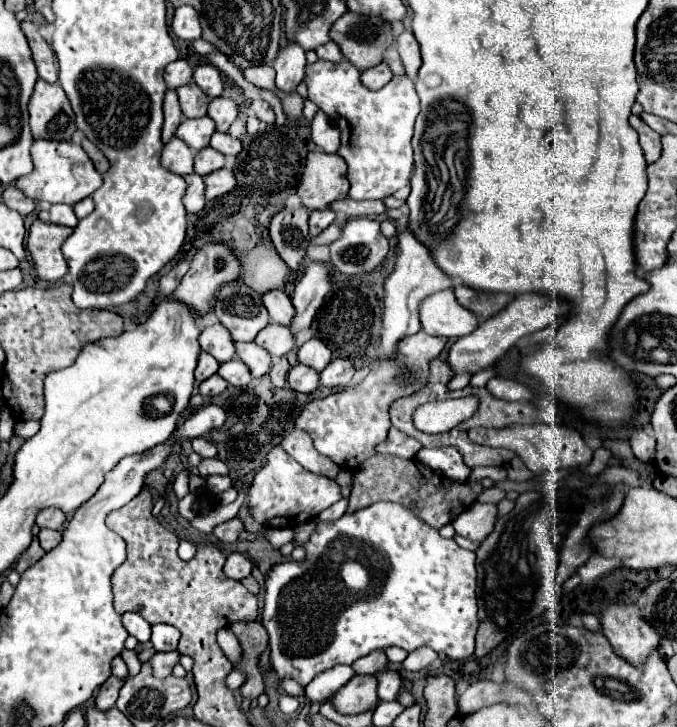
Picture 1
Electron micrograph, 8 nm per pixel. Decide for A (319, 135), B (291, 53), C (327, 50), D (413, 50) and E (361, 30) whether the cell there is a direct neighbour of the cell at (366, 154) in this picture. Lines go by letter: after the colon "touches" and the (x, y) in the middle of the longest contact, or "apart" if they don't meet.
A: touches (336, 126)
B: touches (304, 72)
C: touches (331, 61)
D: touches (409, 77)
E: touches (353, 64)

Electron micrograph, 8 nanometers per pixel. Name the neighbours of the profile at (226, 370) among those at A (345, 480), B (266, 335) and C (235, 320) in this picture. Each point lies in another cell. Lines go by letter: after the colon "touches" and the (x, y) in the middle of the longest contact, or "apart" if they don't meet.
A: apart
B: apart
C: apart

